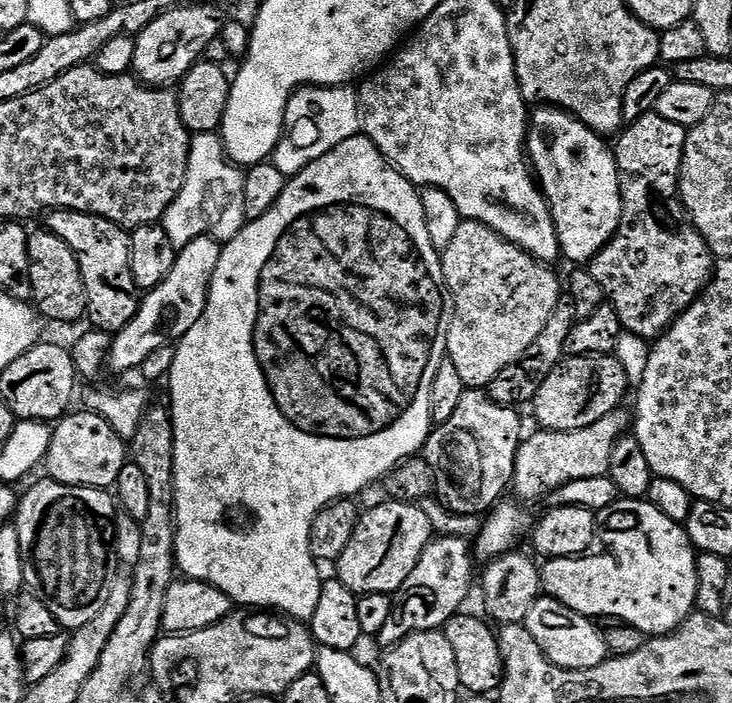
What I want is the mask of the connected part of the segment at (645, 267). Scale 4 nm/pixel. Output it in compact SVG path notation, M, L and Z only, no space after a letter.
M655 110L638 118L637 121L629 123L627 127L619 133L618 139L615 141L617 144L614 144L614 155L616 157L616 168L620 171L620 197L624 203L624 209L620 215L620 225L612 236L612 240L590 262L590 271L592 271L594 278L597 279L598 283L602 286L605 301L611 304L612 309L618 314L621 329L623 329L625 333L632 333L647 342L655 341L667 332L668 327L671 326L671 324L696 301L697 296L704 291L714 272L714 257L712 253L708 251L708 243L704 241L700 231L692 225L692 220L688 217L688 212L684 209L684 204L680 201L680 167L682 166L687 137L688 129L684 128L678 122L670 122L666 118L662 118Z

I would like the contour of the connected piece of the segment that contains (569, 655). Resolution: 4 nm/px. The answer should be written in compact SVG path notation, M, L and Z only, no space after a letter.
M551 598L537 600L530 610L526 626L546 659L560 668L586 670L609 659L604 634L598 627L597 621L562 606L558 600Z

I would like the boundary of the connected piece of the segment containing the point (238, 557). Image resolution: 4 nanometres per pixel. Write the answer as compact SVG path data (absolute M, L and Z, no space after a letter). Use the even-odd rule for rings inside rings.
M357 134L346 138L334 150L330 150L322 158L310 162L302 171L297 172L285 183L282 190L282 198L274 202L274 206L262 218L248 220L239 233L221 247L220 261L212 275L212 287L208 289L208 305L198 318L196 325L190 329L181 340L175 345L176 357L174 366L168 371L166 385L168 392L172 395L170 411L172 414L172 429L174 430L174 470L172 471L172 483L174 485L174 507L176 509L176 567L189 580L201 580L207 584L212 584L218 590L225 592L237 605L248 610L271 610L276 614L283 614L301 621L311 621L314 610L318 606L320 597L320 586L322 575L320 576L321 565L318 563L316 555L312 553L310 546L310 534L314 526L314 518L328 504L333 504L336 500L359 497L359 492L363 488L368 488L372 483L383 481L388 473L395 470L403 460L409 460L411 456L417 455L423 449L424 443L428 440L428 435L434 427L432 415L430 414L430 396L434 387L434 378L438 375L438 366L448 355L448 331L452 325L452 313L450 311L450 293L446 286L446 278L442 274L441 253L431 244L430 230L427 226L426 214L423 210L421 193L417 185L401 174L400 169L389 164L387 158L380 152L379 146L370 137ZM235 508L241 508L244 512L249 512L256 521L248 524L245 528L235 528L232 524L220 524L227 518L228 512Z

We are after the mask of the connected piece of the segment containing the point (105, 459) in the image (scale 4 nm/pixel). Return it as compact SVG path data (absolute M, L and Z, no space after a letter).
M87 410L79 411L65 415L52 431L48 455L43 462L43 467L48 468L47 479L75 488L111 489L118 477L126 471L126 440L113 430L106 418Z

